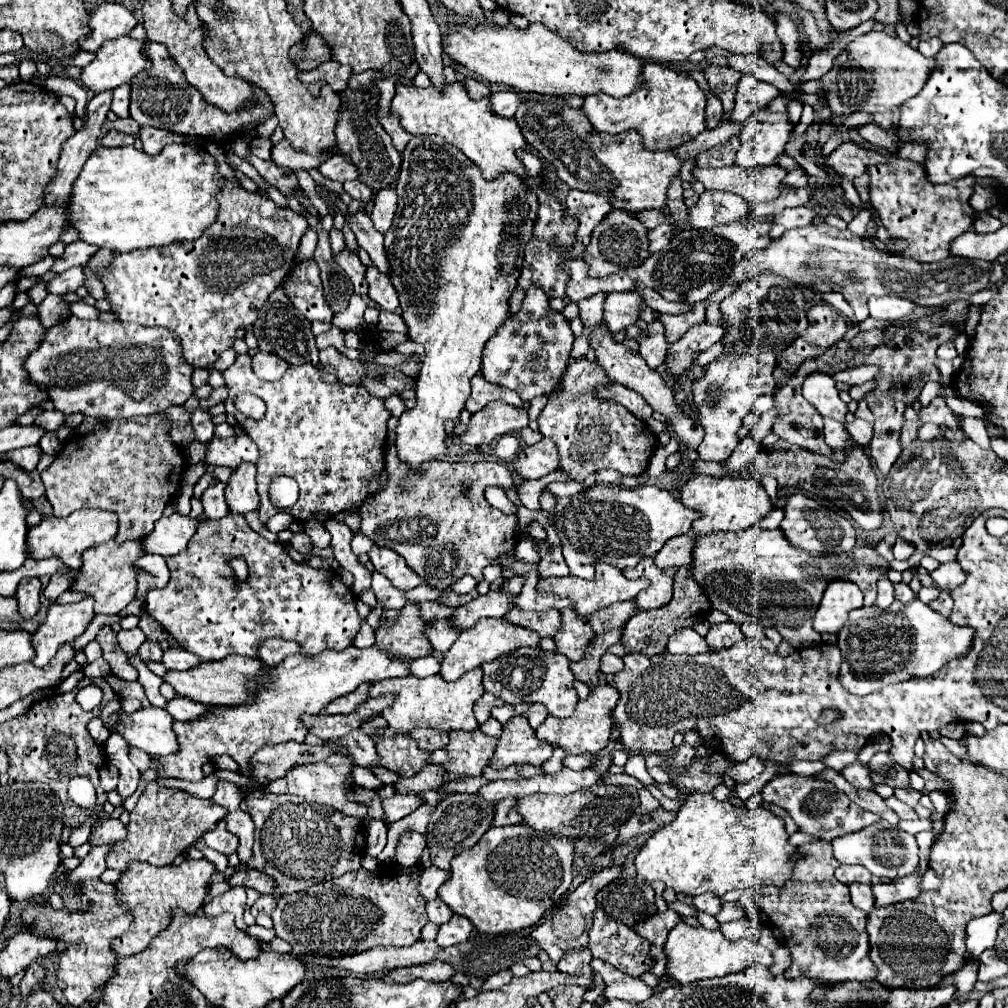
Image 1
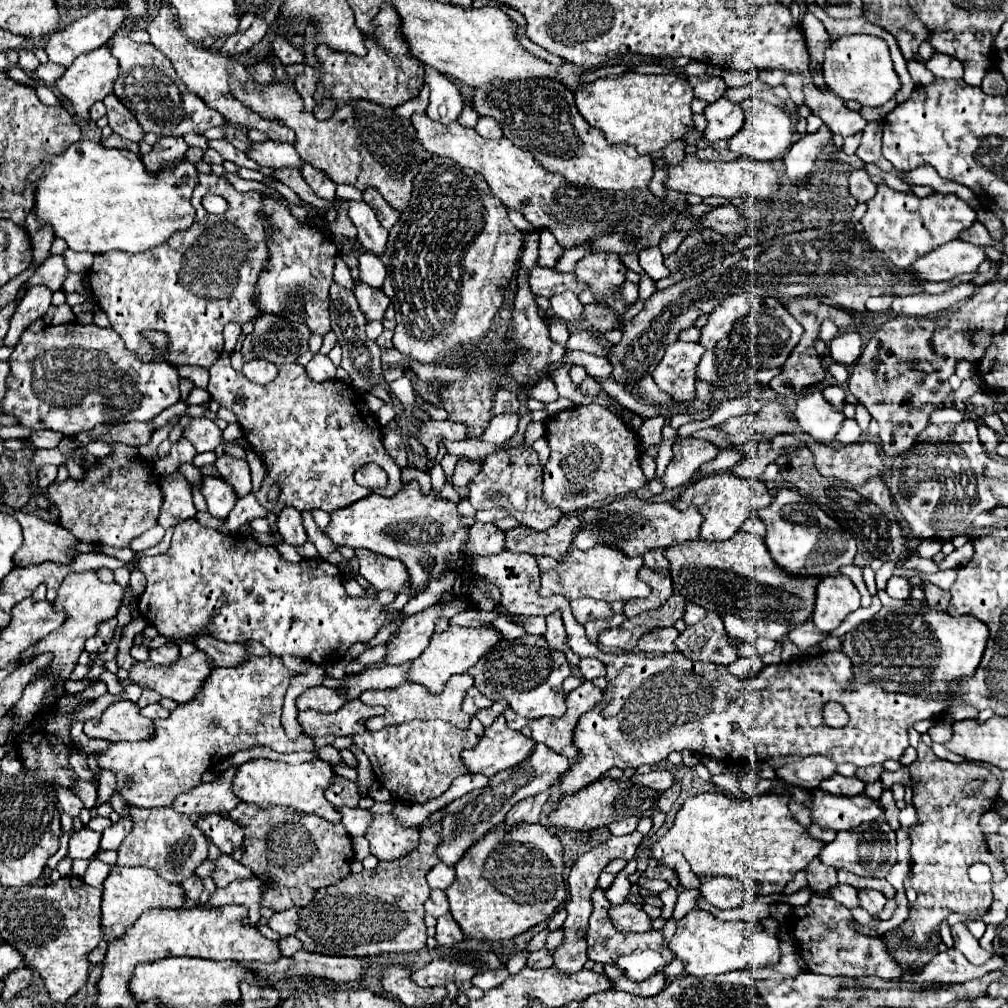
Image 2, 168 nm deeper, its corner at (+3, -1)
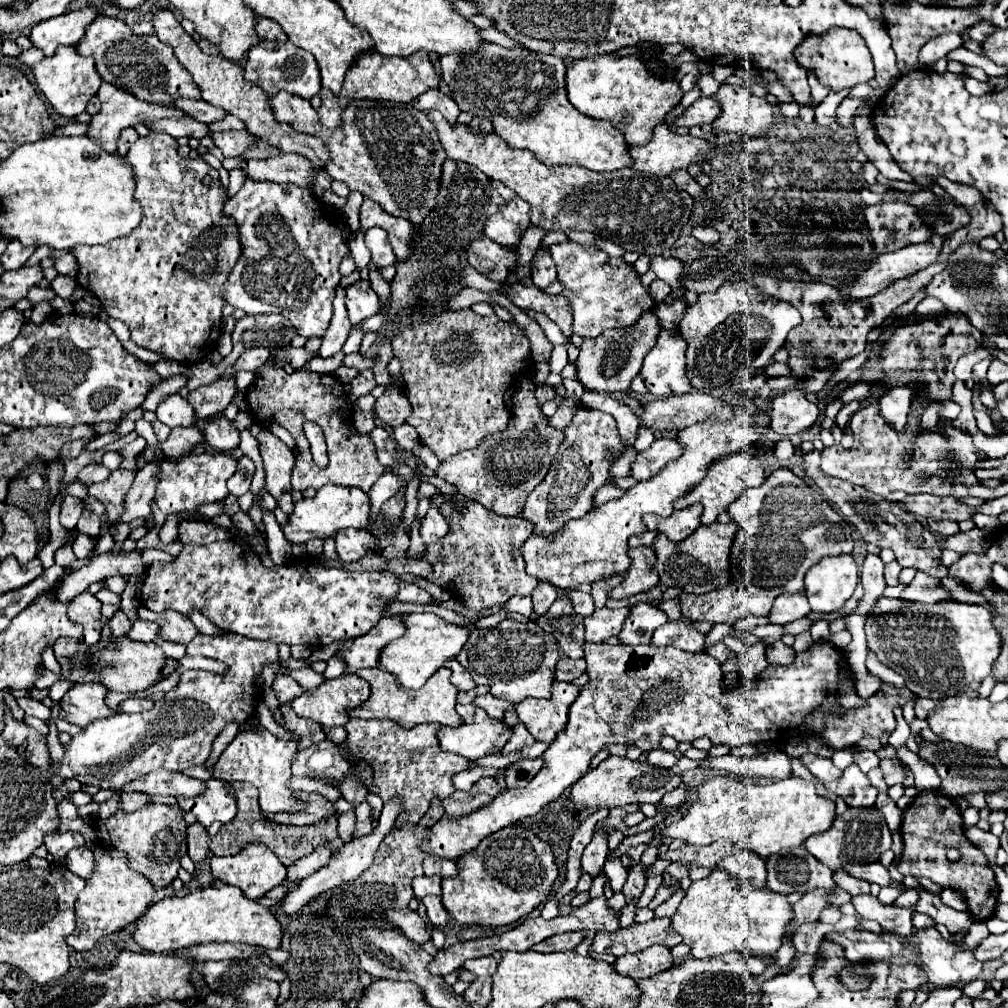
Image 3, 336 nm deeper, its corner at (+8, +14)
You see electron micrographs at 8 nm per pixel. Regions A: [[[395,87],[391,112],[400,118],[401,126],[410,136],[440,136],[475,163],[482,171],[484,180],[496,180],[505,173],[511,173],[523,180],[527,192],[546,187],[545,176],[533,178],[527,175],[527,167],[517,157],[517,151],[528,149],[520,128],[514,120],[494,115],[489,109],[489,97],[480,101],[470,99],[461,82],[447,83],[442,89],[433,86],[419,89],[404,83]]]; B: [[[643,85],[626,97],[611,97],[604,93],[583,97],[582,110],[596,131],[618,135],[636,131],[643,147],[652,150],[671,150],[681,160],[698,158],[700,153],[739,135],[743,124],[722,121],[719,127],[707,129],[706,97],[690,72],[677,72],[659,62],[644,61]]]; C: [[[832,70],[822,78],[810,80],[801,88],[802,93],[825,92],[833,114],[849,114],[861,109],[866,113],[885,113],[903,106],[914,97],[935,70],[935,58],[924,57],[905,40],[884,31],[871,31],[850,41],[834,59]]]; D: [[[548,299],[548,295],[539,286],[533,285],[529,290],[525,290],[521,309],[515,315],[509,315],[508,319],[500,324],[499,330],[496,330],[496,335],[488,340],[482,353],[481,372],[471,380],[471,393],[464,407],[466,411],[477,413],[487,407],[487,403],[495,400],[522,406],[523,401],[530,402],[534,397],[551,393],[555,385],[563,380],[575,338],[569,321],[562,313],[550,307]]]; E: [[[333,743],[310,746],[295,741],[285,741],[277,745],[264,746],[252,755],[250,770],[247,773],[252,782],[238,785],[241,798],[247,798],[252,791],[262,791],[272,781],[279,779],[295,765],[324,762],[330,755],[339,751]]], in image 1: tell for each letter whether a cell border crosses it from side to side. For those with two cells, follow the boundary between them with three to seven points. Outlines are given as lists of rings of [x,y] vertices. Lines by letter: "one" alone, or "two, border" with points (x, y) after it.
A: one
B: two, border (706, 128), (694, 138), (671, 150)
C: one
D: two, border (481, 373), (485, 380), (513, 390), (523, 400)
E: one

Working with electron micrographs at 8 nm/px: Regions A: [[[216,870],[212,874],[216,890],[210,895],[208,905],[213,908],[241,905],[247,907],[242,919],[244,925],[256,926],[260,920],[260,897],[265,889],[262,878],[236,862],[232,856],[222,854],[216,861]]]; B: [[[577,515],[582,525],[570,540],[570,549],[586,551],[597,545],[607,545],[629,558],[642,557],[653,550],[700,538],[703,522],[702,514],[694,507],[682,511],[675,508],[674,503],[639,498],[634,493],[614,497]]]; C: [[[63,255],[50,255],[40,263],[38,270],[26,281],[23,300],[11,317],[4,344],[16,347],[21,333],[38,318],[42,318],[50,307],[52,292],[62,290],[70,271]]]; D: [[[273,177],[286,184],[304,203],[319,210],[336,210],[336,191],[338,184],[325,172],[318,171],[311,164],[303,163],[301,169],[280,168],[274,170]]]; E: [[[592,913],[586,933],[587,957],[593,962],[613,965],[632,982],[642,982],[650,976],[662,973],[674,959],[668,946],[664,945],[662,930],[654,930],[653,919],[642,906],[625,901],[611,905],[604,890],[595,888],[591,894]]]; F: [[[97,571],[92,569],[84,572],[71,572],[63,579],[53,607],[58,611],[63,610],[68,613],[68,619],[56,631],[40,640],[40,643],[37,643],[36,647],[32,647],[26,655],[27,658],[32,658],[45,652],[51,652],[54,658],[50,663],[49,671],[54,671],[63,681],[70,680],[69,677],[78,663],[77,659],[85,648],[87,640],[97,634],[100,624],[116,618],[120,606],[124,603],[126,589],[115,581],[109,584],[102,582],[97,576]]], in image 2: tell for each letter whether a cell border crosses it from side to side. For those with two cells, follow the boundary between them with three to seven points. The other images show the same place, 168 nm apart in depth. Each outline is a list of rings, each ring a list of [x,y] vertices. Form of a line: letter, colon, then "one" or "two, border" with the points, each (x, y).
A: two, border (253, 876), (235, 879), (224, 887), (216, 888)
B: one
C: two, border (27, 286), (44, 284), (52, 291)
D: two, border (300, 169), (300, 173), (305, 181), (319, 197), (334, 200)
E: two, border (612, 905), (608, 909), (608, 913), (610, 920), (619, 930), (634, 932), (653, 930)
F: one

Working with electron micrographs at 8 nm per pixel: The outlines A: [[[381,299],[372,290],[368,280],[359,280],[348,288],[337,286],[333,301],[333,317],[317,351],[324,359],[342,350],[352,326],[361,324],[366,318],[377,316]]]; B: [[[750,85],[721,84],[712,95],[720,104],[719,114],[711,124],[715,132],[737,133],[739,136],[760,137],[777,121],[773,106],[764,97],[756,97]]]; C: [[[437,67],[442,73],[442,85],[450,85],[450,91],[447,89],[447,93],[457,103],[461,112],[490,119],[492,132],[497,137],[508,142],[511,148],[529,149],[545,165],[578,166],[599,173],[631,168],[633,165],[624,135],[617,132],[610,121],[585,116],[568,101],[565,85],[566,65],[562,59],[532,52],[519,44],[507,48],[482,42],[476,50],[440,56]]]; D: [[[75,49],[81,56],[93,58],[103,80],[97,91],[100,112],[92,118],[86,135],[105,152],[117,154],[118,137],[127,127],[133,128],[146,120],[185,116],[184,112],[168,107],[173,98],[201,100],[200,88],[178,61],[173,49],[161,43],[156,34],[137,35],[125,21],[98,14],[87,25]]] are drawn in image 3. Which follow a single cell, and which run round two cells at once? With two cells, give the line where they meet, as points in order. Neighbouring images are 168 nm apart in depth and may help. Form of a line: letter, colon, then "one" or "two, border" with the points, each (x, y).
A: two, border (345, 289), (344, 307), (346, 316), (353, 325)
B: one
C: one
D: two, border (103, 82), (114, 84), (141, 99), (167, 107)

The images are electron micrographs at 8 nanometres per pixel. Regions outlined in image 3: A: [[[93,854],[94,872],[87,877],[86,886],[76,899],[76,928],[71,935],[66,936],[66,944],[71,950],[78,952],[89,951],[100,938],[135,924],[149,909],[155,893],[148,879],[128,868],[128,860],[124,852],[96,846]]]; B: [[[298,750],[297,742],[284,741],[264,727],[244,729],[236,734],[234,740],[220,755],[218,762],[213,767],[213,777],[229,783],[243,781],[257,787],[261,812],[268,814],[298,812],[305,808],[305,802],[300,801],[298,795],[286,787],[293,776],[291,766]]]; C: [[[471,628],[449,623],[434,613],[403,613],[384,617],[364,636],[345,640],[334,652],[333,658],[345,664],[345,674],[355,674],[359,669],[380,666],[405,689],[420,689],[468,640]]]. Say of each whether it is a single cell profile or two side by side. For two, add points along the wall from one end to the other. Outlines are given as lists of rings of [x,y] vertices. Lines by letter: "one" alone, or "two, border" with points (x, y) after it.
A: one
B: one
C: two, border (401, 614), (400, 623), (404, 631), (380, 649), (376, 656), (377, 665)

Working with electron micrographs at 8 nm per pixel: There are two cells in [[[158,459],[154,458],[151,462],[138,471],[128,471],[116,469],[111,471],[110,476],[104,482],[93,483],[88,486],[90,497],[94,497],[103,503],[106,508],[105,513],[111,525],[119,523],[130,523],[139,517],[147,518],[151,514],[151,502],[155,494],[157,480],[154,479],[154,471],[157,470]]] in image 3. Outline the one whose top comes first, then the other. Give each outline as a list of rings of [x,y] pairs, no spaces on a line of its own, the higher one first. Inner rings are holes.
[[[158,459],[151,462],[135,472],[134,481],[124,496],[124,513],[117,518],[114,526],[119,523],[130,523],[139,517],[147,518],[151,514],[151,502],[155,494],[157,480],[154,479],[154,471],[157,470]]]
[[[116,469],[104,482],[93,483],[88,486],[90,497],[103,503],[106,508],[107,519],[114,525],[117,518],[124,513],[124,496],[128,493],[135,478],[135,471]]]

